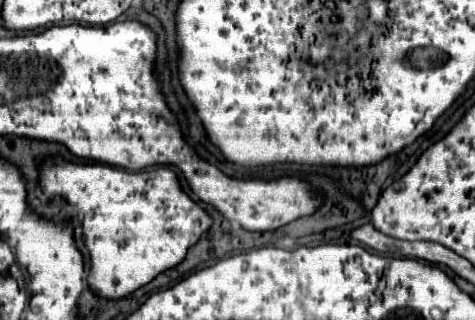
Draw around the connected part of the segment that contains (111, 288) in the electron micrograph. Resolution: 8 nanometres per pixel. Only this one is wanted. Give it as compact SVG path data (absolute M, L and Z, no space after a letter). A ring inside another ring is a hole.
M55 158L41 168L41 188L45 196L65 196L73 204L73 212L81 214L91 252L89 286L101 298L123 298L141 284L151 282L159 272L177 266L187 248L211 226L211 218L179 190L179 180L169 168L135 174L121 168L81 166Z

